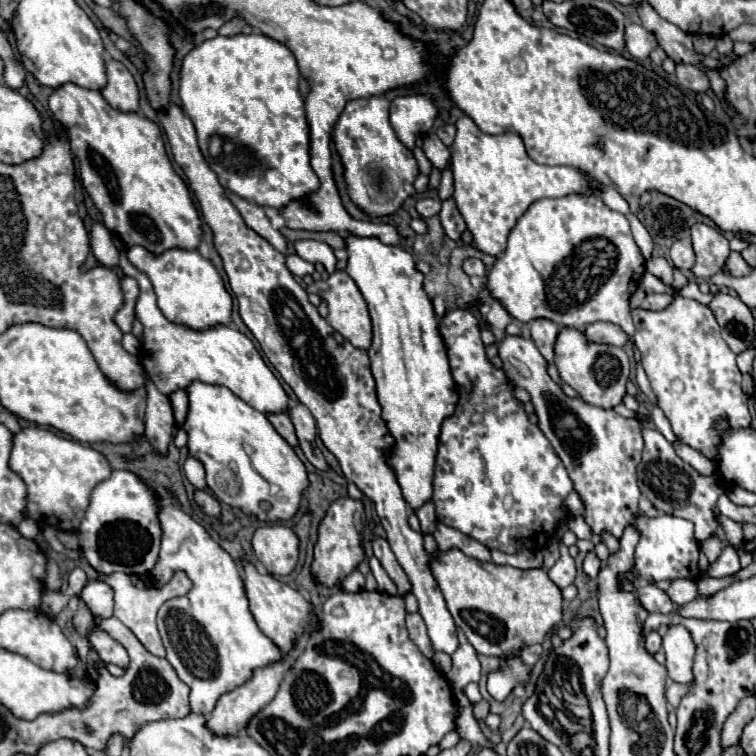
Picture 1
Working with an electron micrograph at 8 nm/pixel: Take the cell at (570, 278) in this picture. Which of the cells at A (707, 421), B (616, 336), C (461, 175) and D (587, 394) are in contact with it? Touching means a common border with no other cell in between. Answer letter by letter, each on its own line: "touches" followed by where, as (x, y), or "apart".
A: touches (632, 322)
B: touches (611, 323)
C: touches (530, 205)
D: touches (571, 327)

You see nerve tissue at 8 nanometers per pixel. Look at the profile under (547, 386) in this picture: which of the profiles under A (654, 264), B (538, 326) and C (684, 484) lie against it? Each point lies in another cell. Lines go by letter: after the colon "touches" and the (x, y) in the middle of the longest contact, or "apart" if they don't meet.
A: apart
B: touches (538, 349)
C: touches (639, 463)

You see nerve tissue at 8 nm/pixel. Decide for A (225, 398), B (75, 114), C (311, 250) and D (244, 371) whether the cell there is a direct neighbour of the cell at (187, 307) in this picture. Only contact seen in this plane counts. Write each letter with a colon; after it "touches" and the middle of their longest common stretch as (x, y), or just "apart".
A: apart
B: touches (160, 253)
C: apart
D: touches (159, 306)

